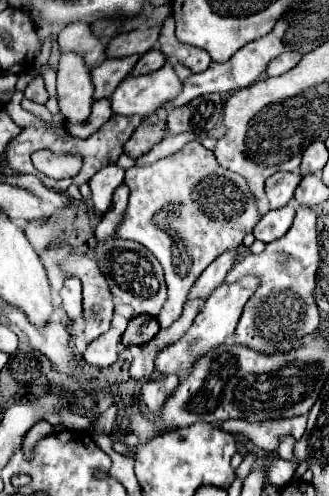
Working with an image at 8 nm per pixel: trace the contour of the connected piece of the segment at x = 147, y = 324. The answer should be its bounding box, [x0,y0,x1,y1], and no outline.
[122,316,158,346]

